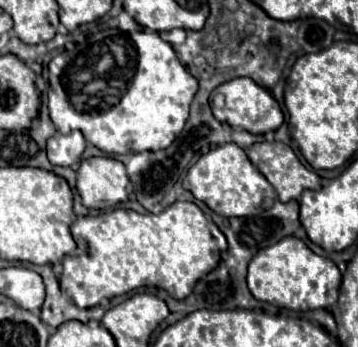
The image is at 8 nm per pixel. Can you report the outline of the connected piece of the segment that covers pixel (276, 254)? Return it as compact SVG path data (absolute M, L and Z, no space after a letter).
M284 237L276 245L270 245L256 253L248 267L248 289L258 301L272 303L276 307L286 307L292 311L312 311L312 309L328 309L338 301L342 275L338 267L326 259L316 255L306 247L304 241L296 237Z

